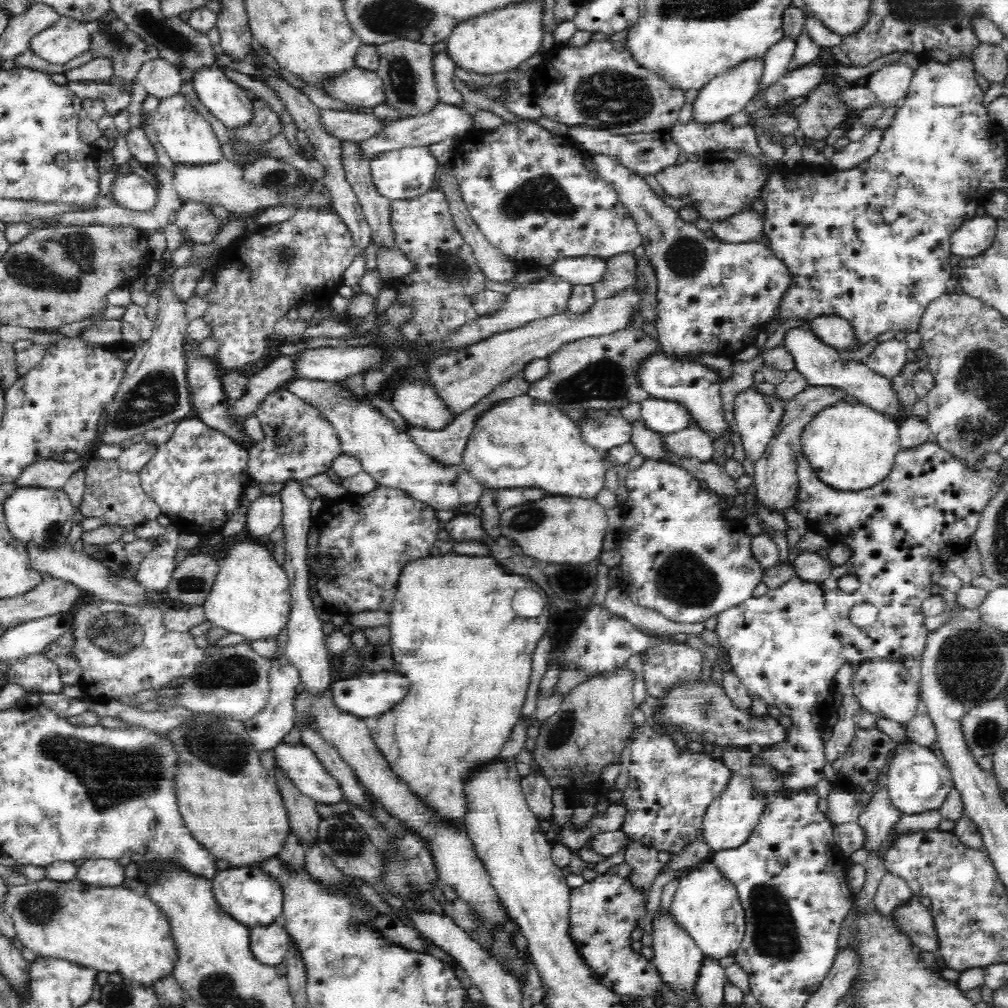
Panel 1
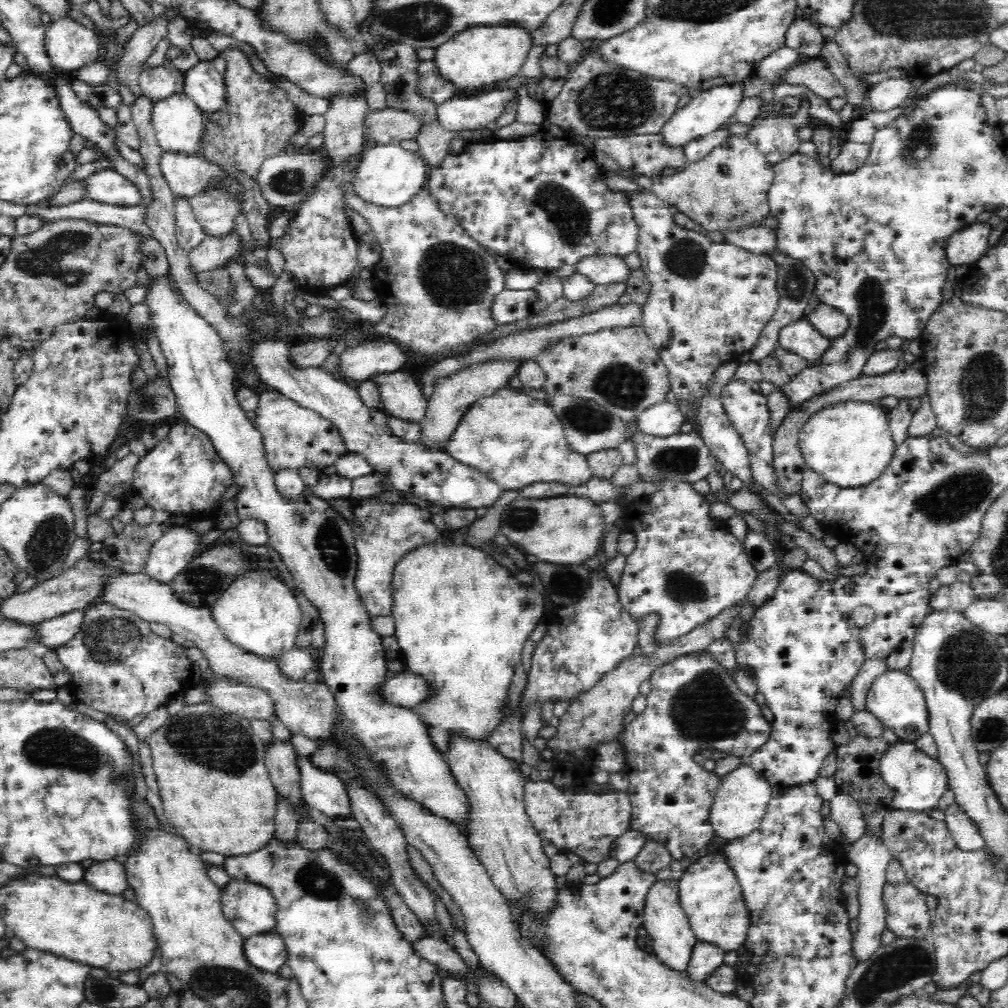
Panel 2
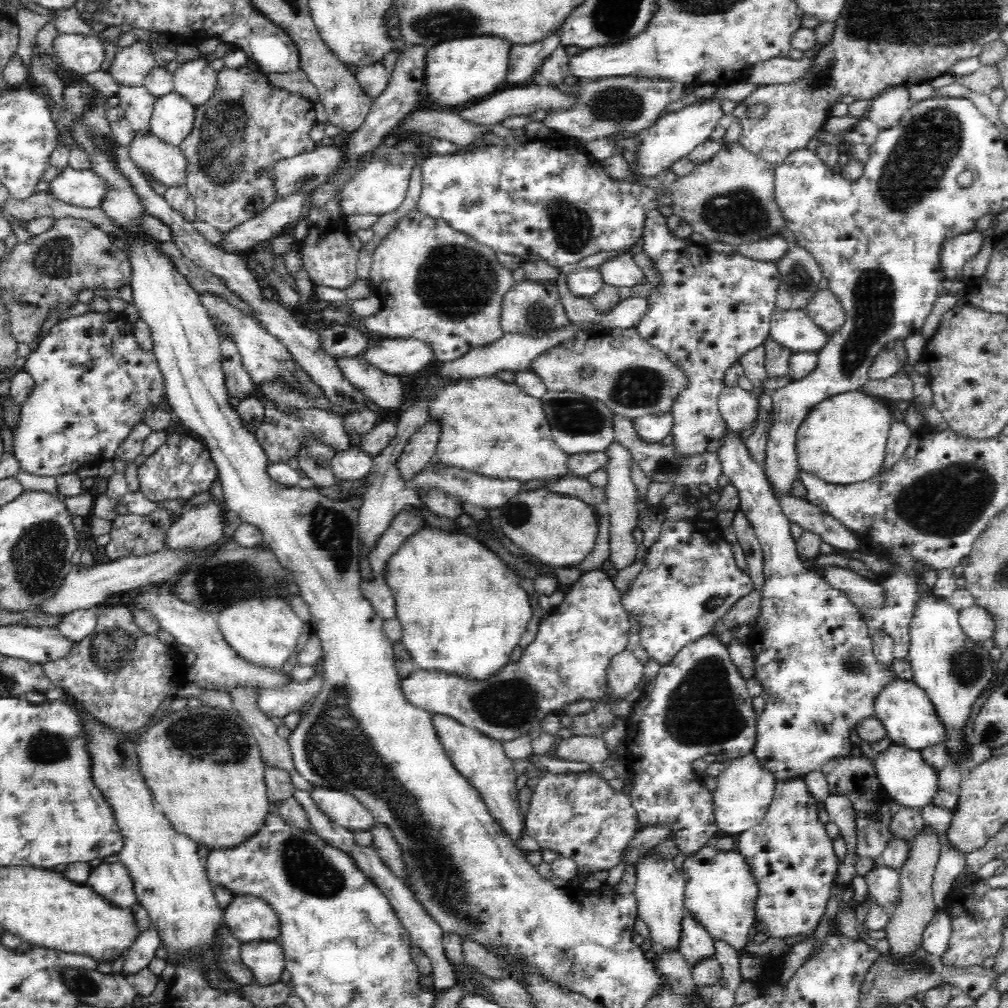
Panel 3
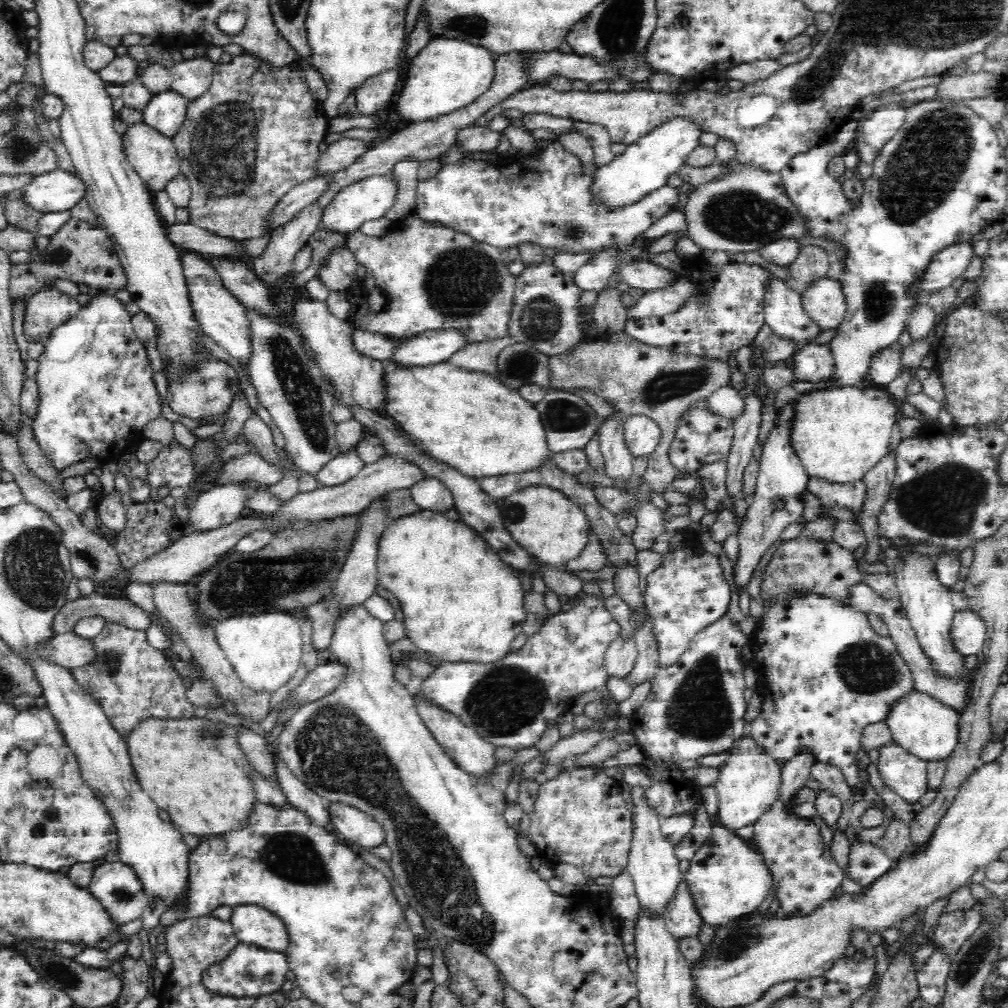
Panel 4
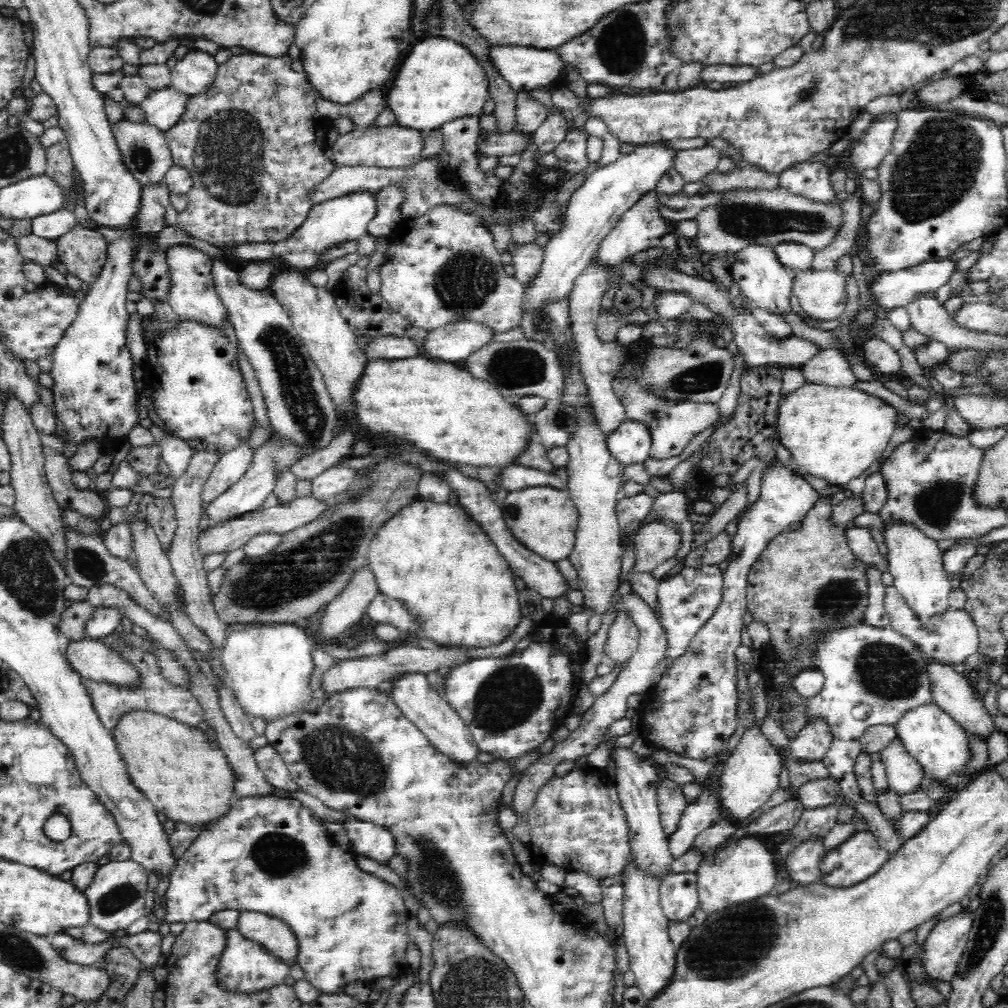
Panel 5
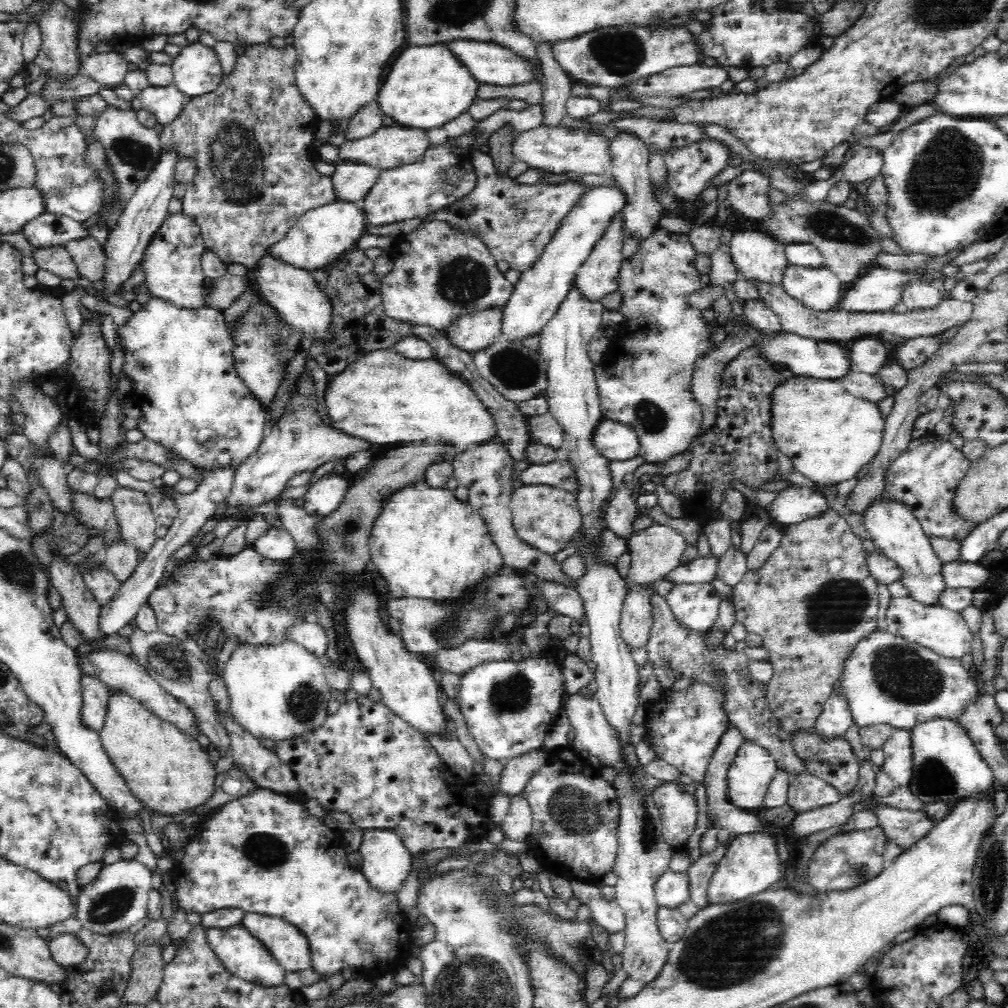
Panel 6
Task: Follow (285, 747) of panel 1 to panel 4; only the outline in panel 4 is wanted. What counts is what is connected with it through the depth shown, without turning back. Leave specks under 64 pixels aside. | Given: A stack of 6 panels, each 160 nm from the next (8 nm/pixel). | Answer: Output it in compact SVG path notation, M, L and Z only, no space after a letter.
M330 801L327 811L334 824L334 833L347 844L362 845L369 850L385 842L385 832L380 823L370 815L342 801Z

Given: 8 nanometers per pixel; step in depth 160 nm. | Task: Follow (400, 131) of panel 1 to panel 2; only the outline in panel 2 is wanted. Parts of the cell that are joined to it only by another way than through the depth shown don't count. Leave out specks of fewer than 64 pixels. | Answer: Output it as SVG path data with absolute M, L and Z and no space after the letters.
M489 88L474 95L457 94L455 97L437 105L437 121L446 132L487 129L494 125L506 101L509 101L512 97L513 94L509 90L498 88Z

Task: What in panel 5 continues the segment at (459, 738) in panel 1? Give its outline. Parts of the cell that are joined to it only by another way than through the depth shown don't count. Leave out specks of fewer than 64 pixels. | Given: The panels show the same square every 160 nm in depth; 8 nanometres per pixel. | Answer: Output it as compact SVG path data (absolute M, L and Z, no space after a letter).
M420 498L392 516L376 532L368 550L379 592L399 600L420 629L420 635L446 649L493 648L516 631L522 614L512 569L496 545L457 504L436 504Z

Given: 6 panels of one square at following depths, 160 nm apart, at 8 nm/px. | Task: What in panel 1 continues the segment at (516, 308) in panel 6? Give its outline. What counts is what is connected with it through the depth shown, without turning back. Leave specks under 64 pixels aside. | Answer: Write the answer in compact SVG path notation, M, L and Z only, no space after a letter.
M764 56L744 59L744 62L715 76L699 90L692 106L692 120L700 123L726 121L732 114L744 110L758 92L762 76L764 76Z

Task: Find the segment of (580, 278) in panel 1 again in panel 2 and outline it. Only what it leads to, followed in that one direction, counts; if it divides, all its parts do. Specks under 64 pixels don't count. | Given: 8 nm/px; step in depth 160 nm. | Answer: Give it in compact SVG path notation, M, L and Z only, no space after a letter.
M609 255L583 256L574 264L574 272L586 277L595 286L626 282L630 276L630 269L624 262L624 257Z

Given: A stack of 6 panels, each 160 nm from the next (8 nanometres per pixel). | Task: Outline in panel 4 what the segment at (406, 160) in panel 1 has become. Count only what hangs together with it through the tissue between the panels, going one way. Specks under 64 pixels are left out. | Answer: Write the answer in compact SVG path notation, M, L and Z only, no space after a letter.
M393 174L368 176L364 180L353 183L351 186L338 192L332 203L326 208L320 228L341 234L354 233L368 220L383 218L388 210L396 203L398 182Z

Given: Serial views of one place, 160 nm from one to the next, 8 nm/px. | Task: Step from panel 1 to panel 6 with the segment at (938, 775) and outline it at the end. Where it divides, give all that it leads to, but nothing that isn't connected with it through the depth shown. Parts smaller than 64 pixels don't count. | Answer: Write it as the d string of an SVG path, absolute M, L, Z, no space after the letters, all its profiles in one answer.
M894 729L892 736L883 744L885 755L883 771L895 782L898 787L908 787L913 774L912 746L909 730Z

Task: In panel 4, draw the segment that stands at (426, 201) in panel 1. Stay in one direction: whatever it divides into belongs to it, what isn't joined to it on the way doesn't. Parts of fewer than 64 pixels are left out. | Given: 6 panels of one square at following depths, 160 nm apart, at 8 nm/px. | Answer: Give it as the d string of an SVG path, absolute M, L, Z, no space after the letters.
M414 214L394 225L386 236L377 238L376 240L368 238L358 231L348 234L347 238L347 247L352 251L359 264L362 264L366 268L367 273L372 275L375 285L378 285L385 300L383 308L379 313L370 312L357 318L355 324L357 324L358 328L368 332L386 335L387 337L396 336L396 338L410 338L430 330L450 330L453 328L456 332L462 334L466 345L486 342L488 340L500 340L500 338L506 338L509 335L507 331L508 321L510 318L512 297L514 290L516 290L516 277L510 274L508 265L501 259L501 249L494 248L484 242L476 242L467 234L446 228L441 224L423 222Z

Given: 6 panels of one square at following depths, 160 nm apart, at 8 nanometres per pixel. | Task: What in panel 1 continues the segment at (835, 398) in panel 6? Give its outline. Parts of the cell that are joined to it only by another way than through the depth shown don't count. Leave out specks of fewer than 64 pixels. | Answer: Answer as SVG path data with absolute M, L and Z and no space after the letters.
M843 400L824 407L801 432L800 450L816 476L826 486L844 492L858 492L882 482L901 450L899 422L862 404Z

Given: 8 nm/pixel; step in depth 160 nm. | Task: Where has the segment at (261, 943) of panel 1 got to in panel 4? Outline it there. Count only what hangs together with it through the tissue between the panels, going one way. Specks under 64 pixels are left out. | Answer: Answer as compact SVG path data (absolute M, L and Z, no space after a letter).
M239 942L224 960L209 966L202 973L202 980L203 985L217 995L234 998L259 997L281 991L280 986L286 980L288 970L285 952Z

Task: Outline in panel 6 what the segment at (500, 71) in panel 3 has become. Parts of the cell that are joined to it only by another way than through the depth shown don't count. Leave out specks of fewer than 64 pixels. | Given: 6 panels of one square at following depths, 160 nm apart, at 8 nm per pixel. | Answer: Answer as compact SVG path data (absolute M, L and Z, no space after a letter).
M446 43L410 46L394 62L394 70L386 76L376 100L385 116L393 118L394 124L427 131L443 127L448 121L468 112L476 100L478 86L480 82L472 71Z

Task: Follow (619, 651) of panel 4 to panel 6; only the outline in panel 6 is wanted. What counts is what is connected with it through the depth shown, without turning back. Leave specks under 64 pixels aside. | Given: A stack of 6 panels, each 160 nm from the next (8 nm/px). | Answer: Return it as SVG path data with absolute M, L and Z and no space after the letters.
M633 585L628 588L619 622L620 637L630 652L646 647L652 630L649 594L652 588Z

